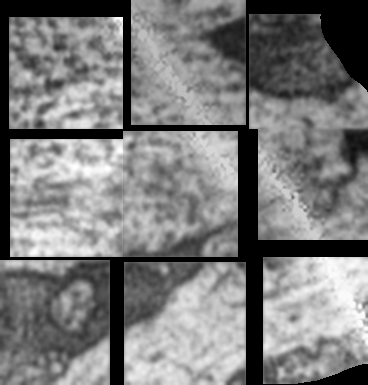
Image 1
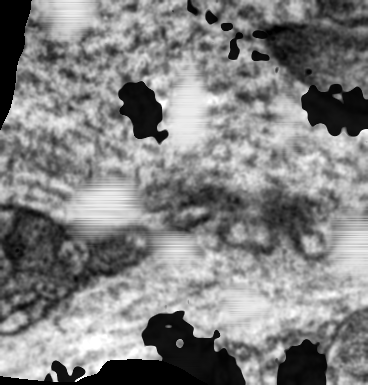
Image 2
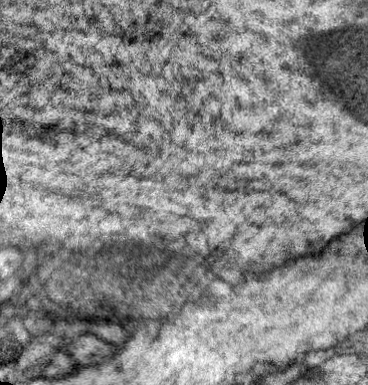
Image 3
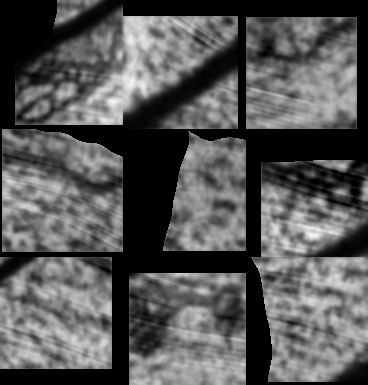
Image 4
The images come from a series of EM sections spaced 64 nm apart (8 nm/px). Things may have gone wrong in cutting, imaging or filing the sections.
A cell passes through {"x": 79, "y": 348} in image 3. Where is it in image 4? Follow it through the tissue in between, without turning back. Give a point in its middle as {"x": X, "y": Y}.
{"x": 68, "y": 90}

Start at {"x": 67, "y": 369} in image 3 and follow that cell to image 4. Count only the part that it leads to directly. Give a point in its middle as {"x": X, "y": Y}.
{"x": 41, "y": 108}

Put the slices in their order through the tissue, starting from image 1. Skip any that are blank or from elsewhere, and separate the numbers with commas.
1, 2, 4, 3

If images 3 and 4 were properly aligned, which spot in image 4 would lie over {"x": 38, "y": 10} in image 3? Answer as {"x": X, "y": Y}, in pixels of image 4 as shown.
{"x": 189, "y": 199}

